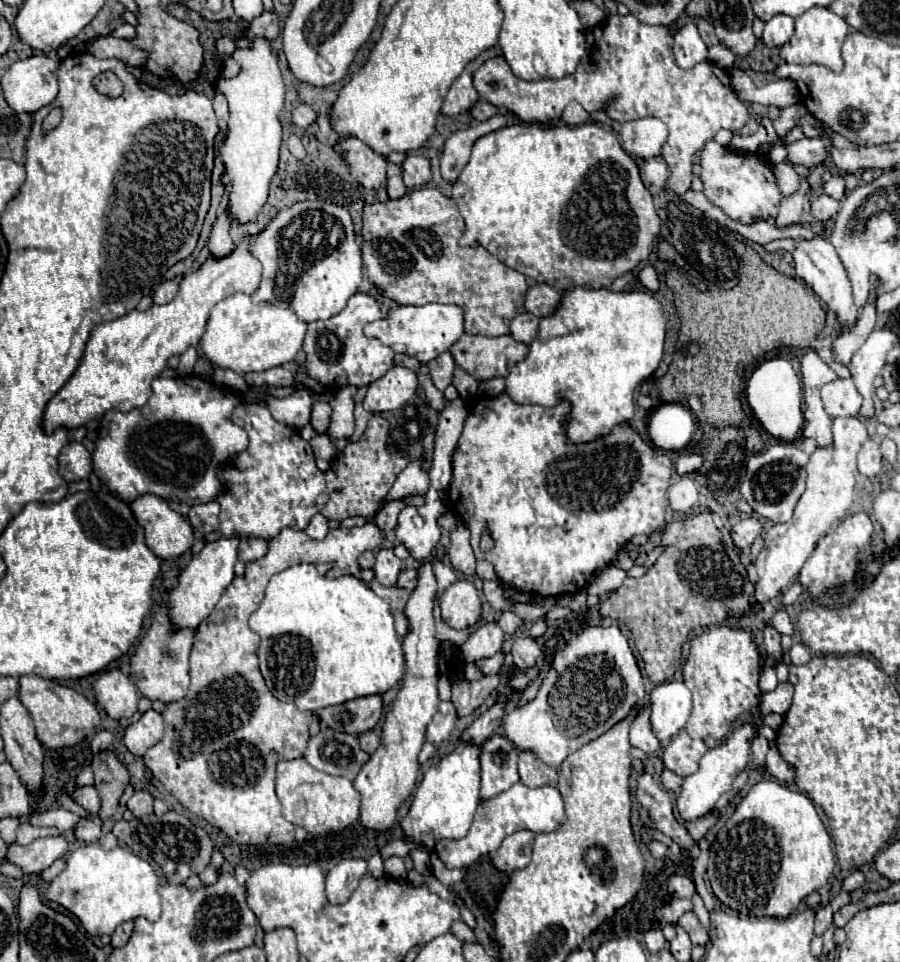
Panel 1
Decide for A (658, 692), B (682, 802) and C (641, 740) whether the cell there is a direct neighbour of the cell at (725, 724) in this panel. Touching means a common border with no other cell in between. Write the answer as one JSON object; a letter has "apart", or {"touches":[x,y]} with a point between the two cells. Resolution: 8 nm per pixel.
{"A":{"touches":[692,700]},"B":{"touches":[724,740]},"C":"apart"}

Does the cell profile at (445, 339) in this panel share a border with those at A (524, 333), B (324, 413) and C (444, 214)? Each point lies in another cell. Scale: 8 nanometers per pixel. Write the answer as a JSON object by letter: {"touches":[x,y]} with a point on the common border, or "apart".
{"A":"apart","B":"apart","C":{"touches":[442,303]}}

